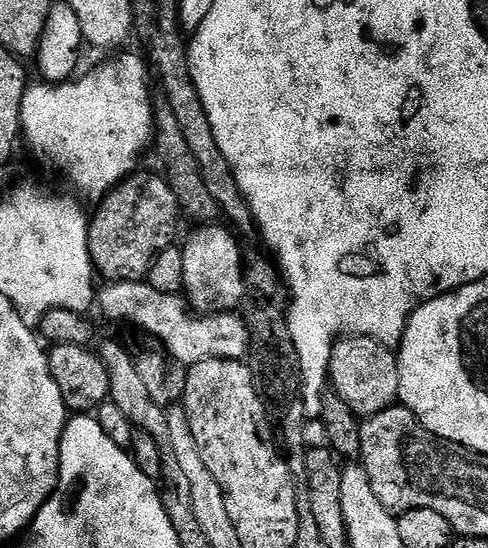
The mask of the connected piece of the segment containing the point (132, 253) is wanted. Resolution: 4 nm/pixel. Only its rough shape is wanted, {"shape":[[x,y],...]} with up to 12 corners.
{"shape":[[136,171],[87,226],[95,272],[143,280],[175,242],[161,174]]}

